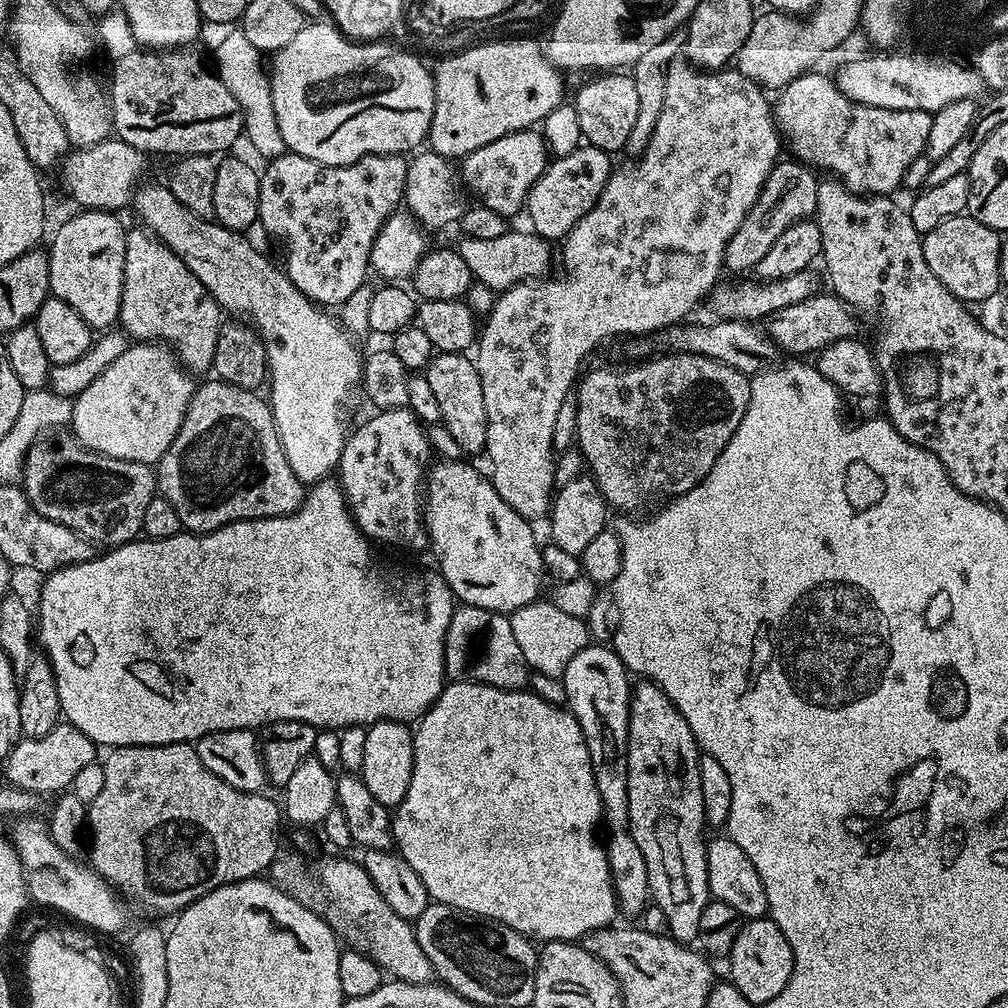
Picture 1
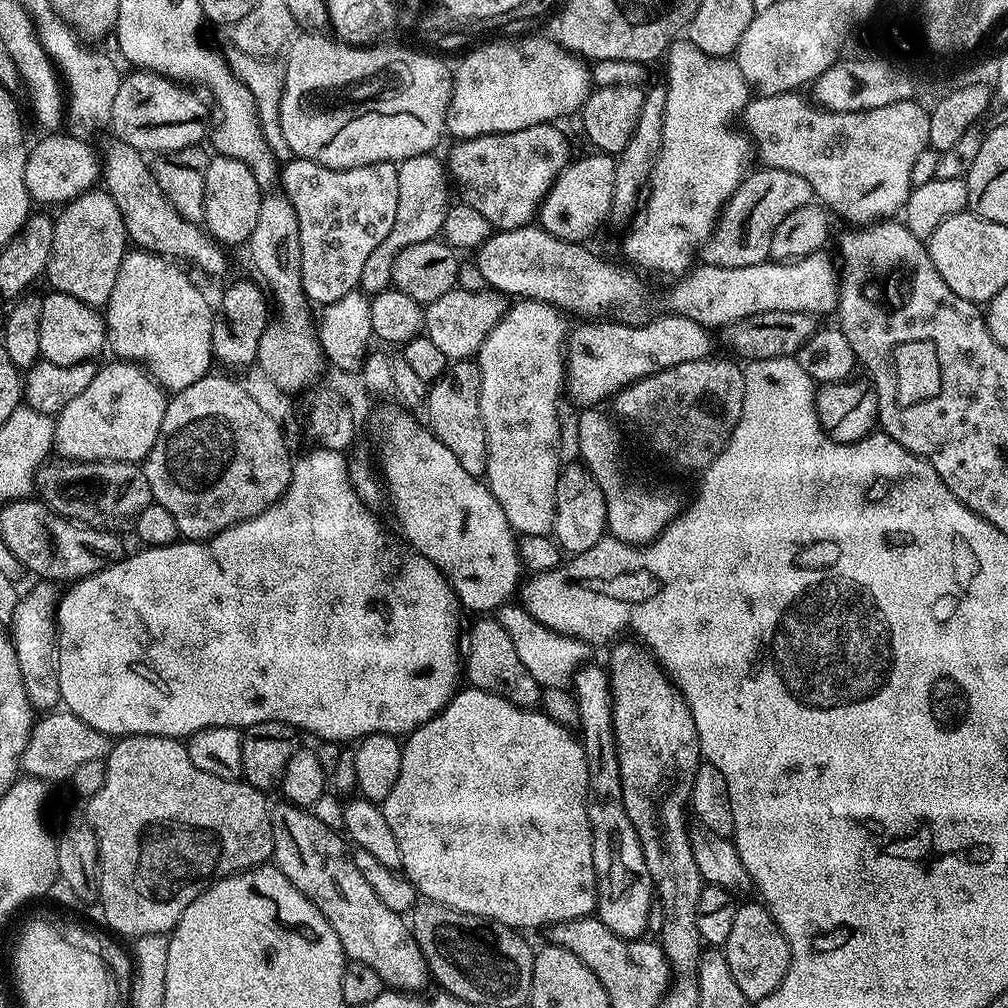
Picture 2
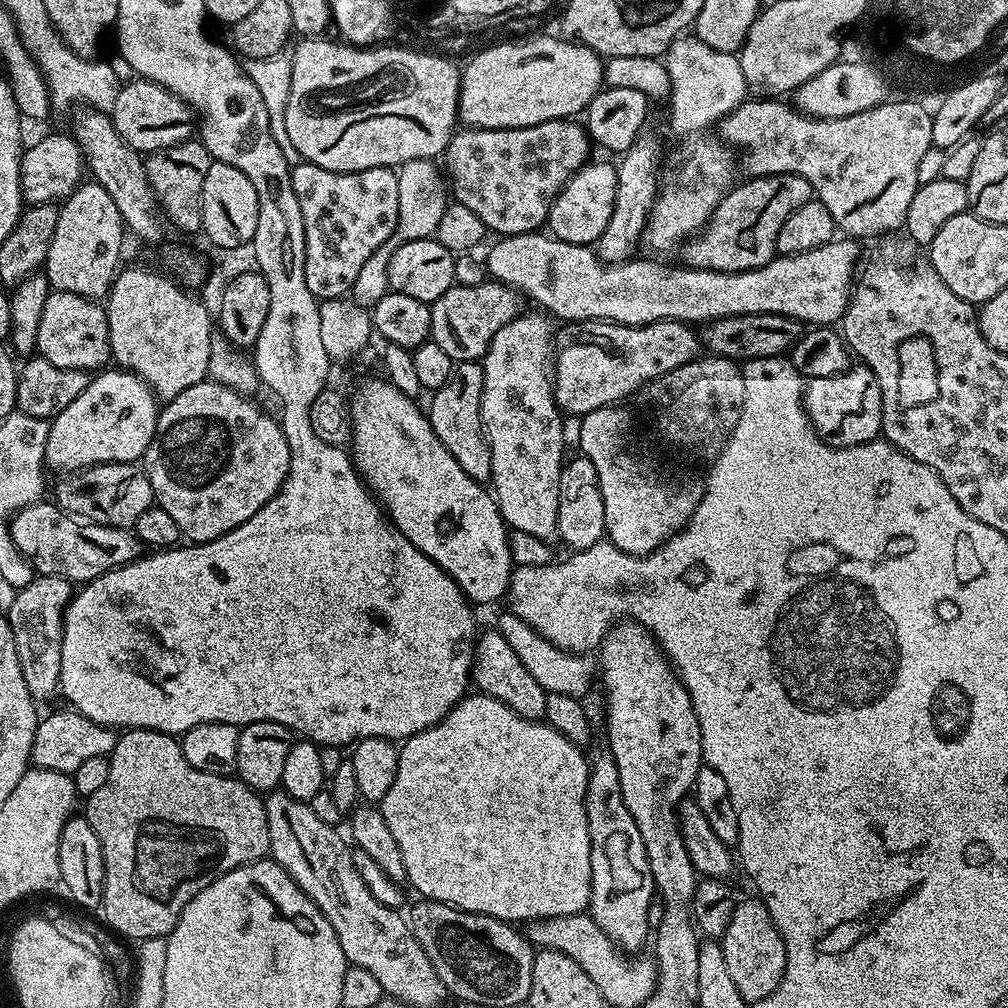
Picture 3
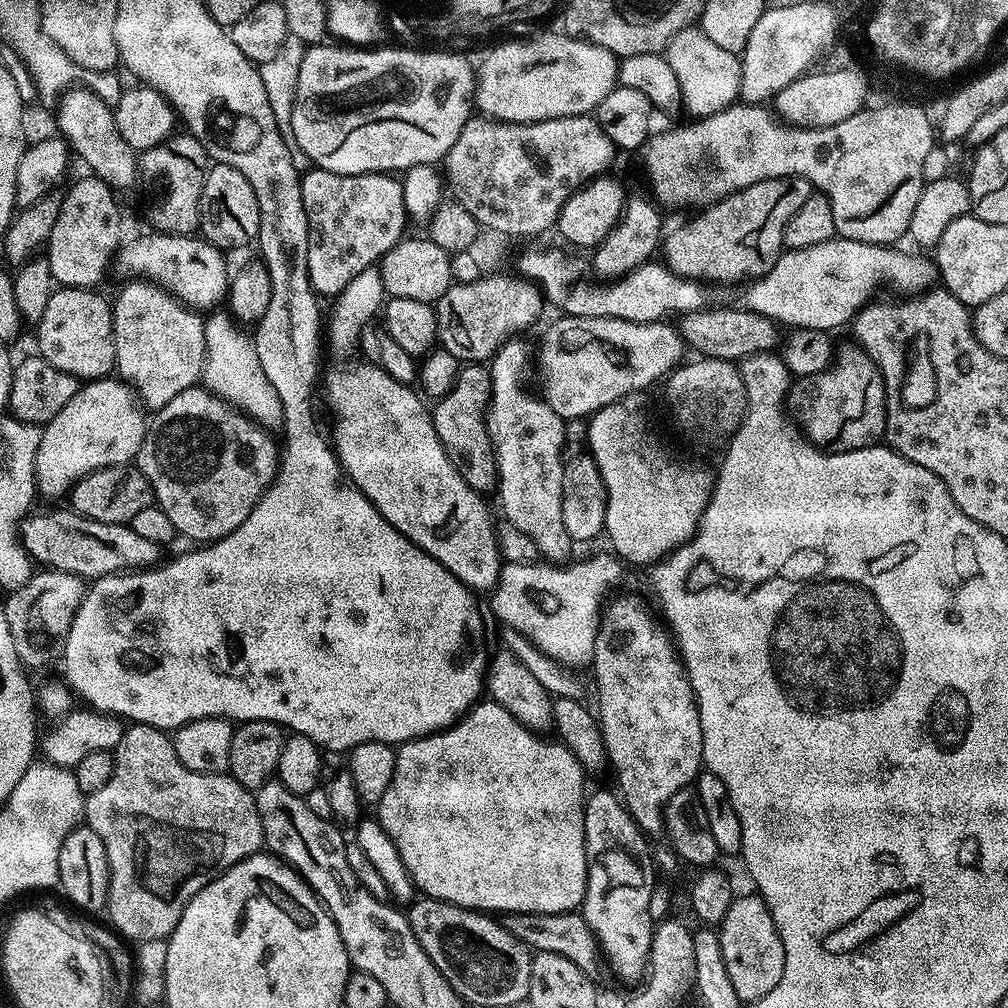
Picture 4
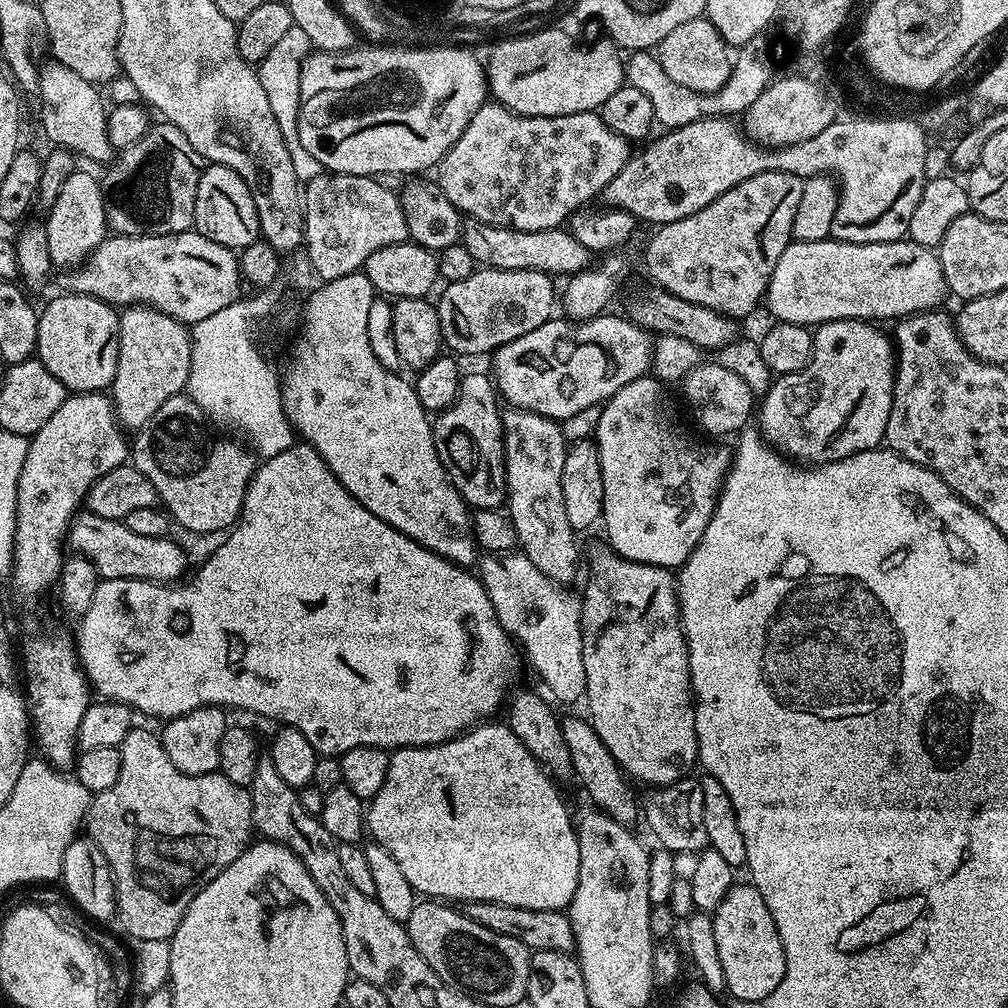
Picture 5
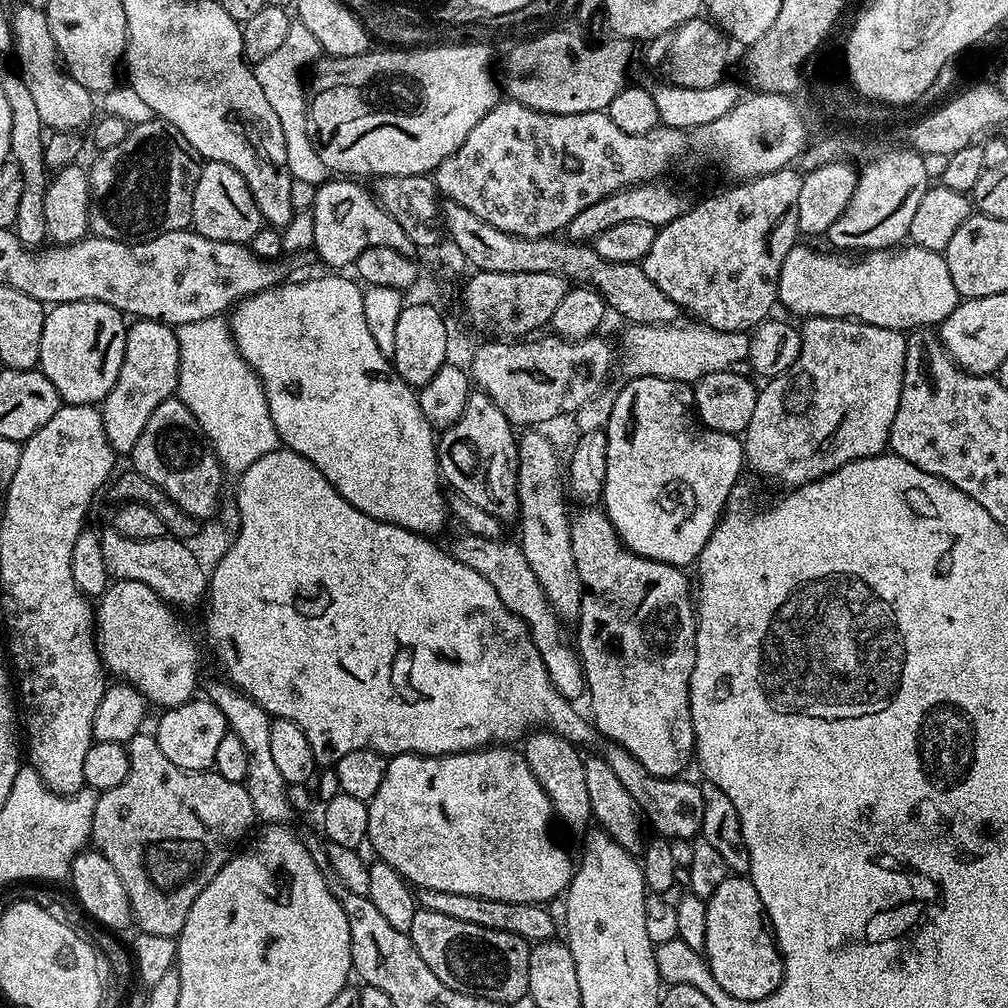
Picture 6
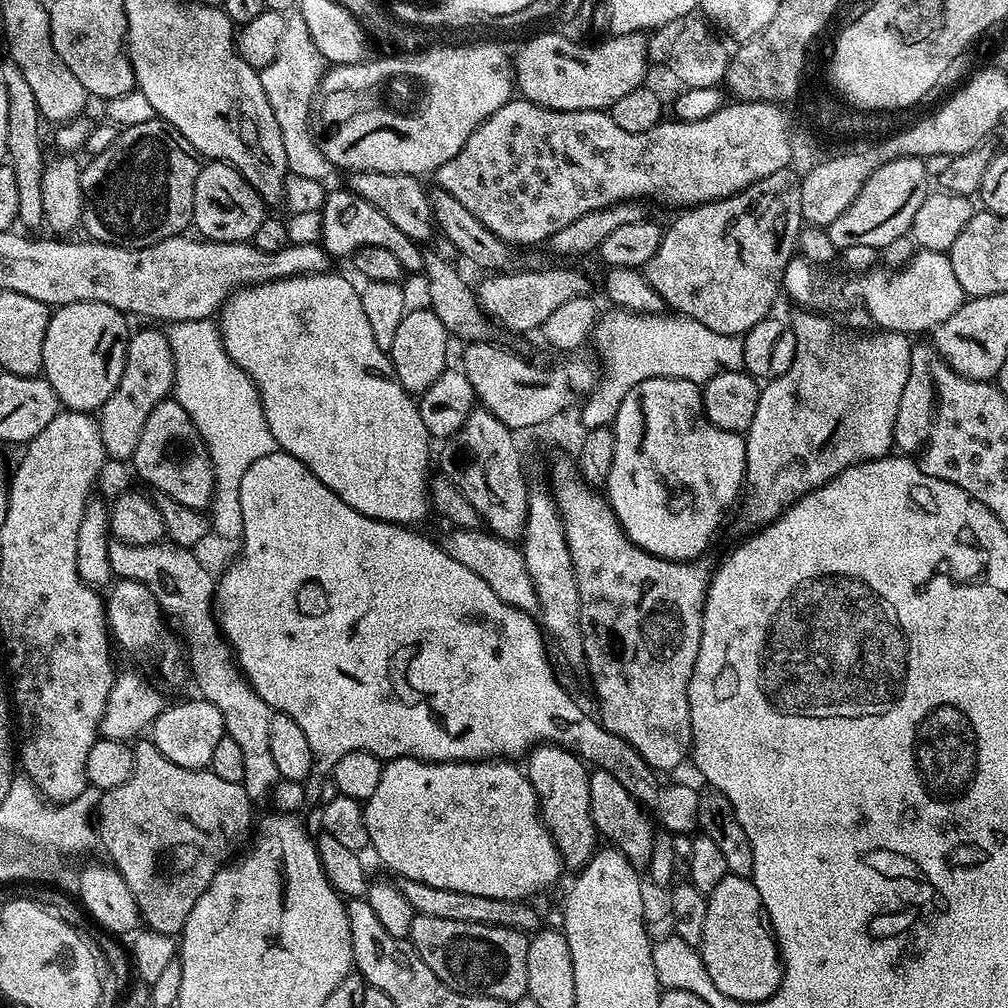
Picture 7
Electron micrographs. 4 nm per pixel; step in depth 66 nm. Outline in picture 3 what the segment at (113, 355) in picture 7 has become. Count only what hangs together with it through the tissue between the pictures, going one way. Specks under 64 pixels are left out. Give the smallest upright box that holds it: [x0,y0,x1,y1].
[36,291,112,369]

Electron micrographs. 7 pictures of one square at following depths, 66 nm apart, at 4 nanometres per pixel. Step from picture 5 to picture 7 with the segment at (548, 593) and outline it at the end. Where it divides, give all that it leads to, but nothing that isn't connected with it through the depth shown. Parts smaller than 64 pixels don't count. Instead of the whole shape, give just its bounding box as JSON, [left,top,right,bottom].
[442,528,536,610]

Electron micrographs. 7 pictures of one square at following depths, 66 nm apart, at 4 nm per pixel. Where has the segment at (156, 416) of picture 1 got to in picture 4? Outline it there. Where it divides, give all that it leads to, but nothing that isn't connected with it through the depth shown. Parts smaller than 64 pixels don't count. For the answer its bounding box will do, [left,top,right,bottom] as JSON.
[36,378,146,497]

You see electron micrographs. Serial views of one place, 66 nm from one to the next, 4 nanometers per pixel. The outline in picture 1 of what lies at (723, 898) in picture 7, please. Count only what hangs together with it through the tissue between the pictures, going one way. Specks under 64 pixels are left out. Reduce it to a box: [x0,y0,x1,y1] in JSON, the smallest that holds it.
[726,918,794,1006]

